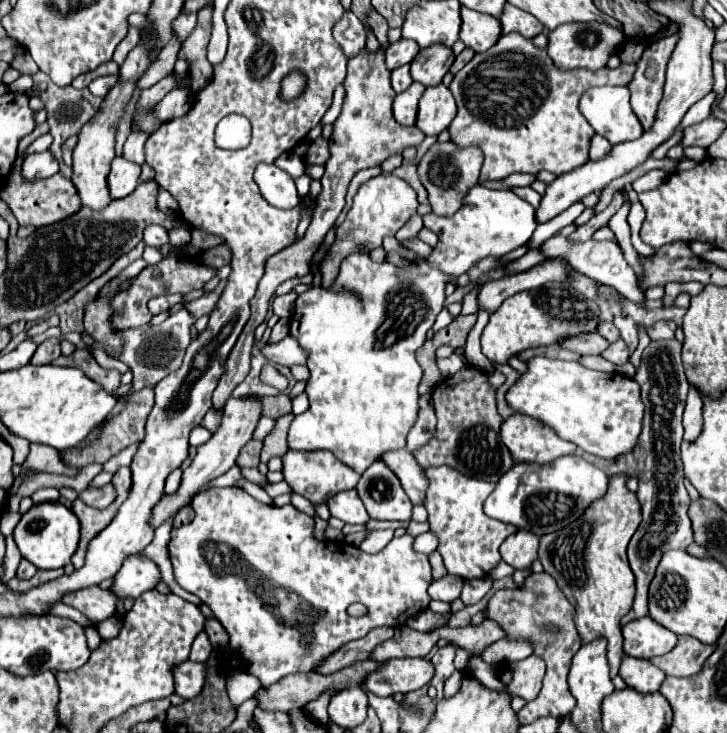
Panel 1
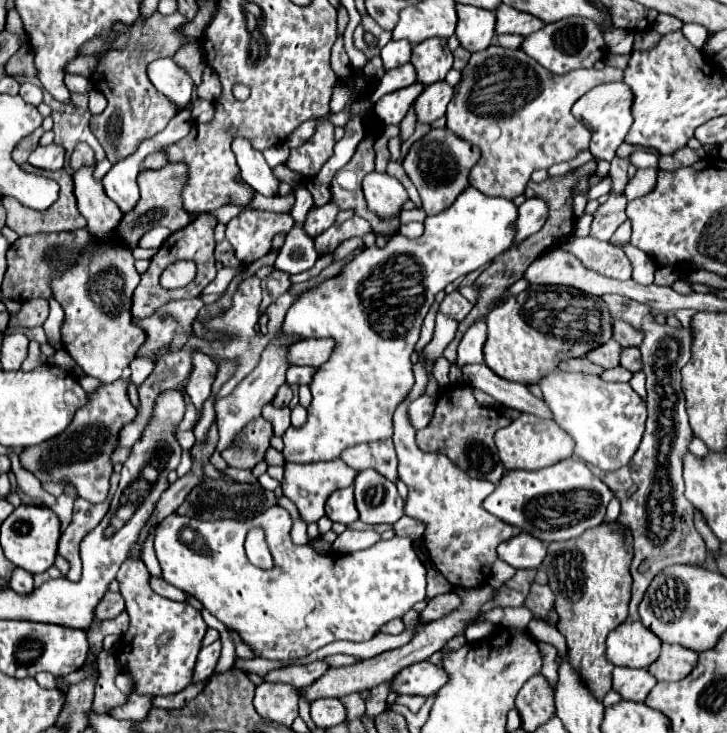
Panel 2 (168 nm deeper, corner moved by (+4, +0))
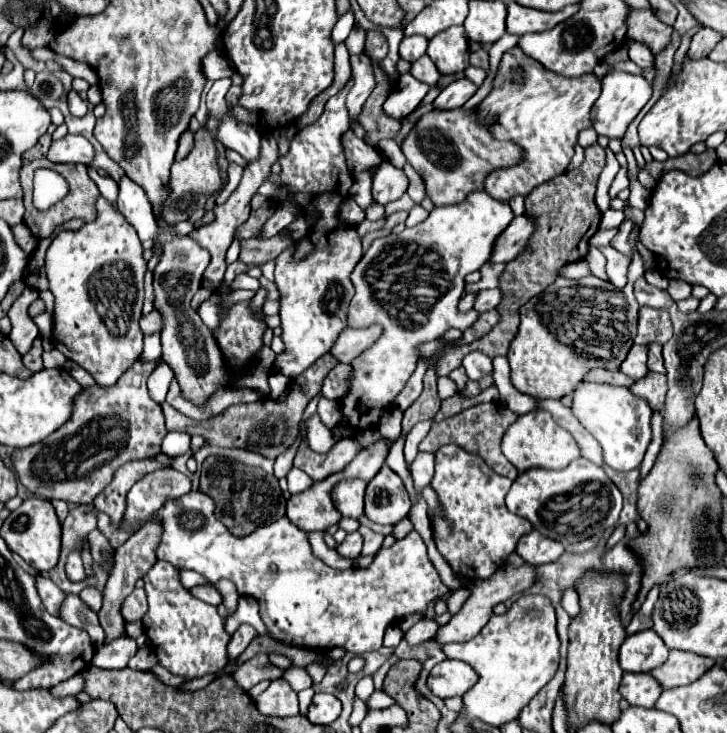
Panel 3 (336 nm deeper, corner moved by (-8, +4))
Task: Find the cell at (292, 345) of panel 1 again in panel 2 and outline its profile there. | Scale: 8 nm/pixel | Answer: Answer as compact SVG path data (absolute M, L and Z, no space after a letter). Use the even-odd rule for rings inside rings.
M304 339L288 345L286 359L290 365L320 367L330 357L332 349L334 349L332 339Z

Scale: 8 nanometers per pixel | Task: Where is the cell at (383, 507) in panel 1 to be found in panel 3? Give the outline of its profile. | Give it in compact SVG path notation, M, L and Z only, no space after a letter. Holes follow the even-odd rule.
M386 465L368 483L364 503L364 515L380 525L396 525L410 511L410 499L402 479Z

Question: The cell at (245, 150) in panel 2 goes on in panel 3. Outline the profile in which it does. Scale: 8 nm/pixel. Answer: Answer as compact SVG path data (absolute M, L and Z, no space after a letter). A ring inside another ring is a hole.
M224 113L222 121L214 131L216 141L220 141L226 149L240 153L246 161L254 161L260 155L260 133L256 127L248 123L236 121L230 113Z

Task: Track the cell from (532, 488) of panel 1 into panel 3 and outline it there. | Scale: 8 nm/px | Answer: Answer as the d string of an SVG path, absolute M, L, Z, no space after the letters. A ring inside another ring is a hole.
M578 457L568 467L560 471L546 471L546 469L530 469L518 475L518 479L512 483L512 489L506 495L506 507L508 511L528 519L536 531L540 531L544 537L560 541L564 547L574 545L578 541L584 541L592 535L598 535L600 531L606 531L618 523L620 511L622 511L622 495L618 487L606 477L604 469Z

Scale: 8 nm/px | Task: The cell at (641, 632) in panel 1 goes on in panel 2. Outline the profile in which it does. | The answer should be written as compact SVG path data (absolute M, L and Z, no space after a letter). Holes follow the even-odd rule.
M640 621L622 623L608 635L606 657L622 667L648 667L660 655L662 641Z

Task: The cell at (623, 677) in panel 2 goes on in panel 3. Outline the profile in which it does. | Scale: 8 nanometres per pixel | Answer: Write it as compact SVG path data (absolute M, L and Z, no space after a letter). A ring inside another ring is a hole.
M624 673L618 691L630 705L650 709L660 697L662 687L650 673Z

